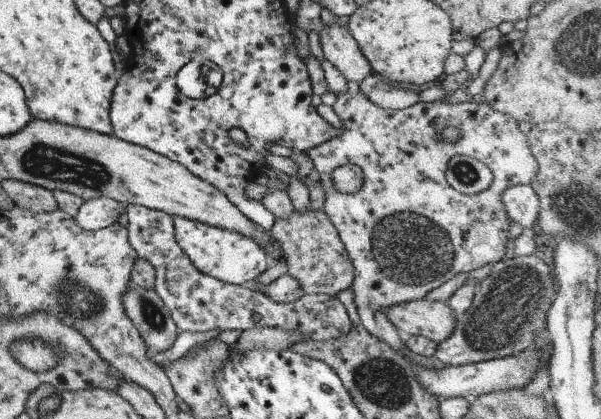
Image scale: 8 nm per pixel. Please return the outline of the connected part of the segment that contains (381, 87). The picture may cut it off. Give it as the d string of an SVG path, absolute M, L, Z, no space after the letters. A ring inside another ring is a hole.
M371 73L355 87L374 105L384 109L401 110L419 102L419 93L389 85L377 74Z

